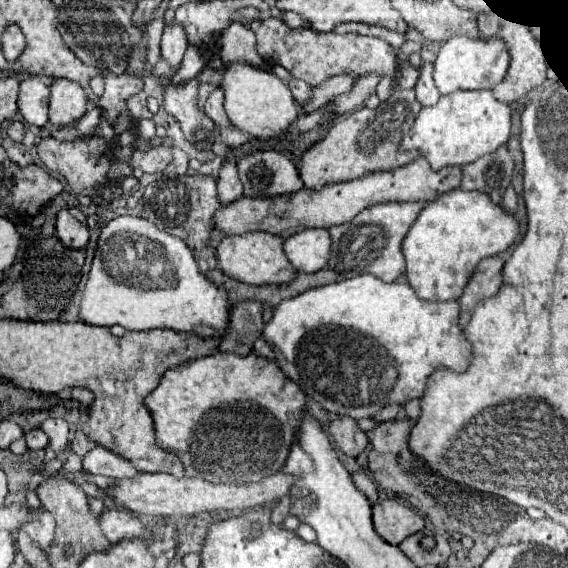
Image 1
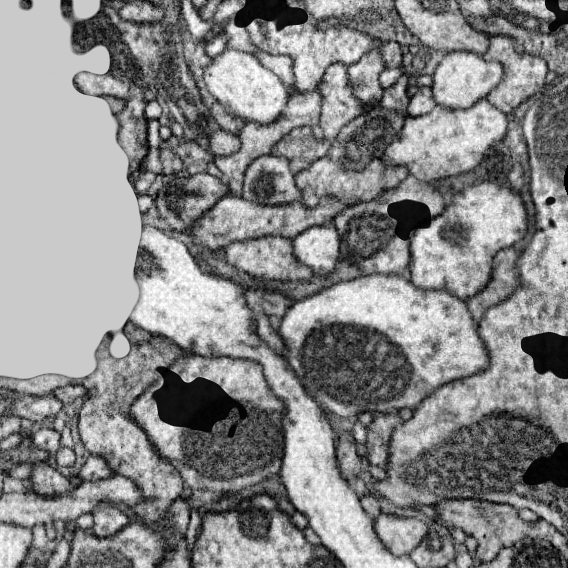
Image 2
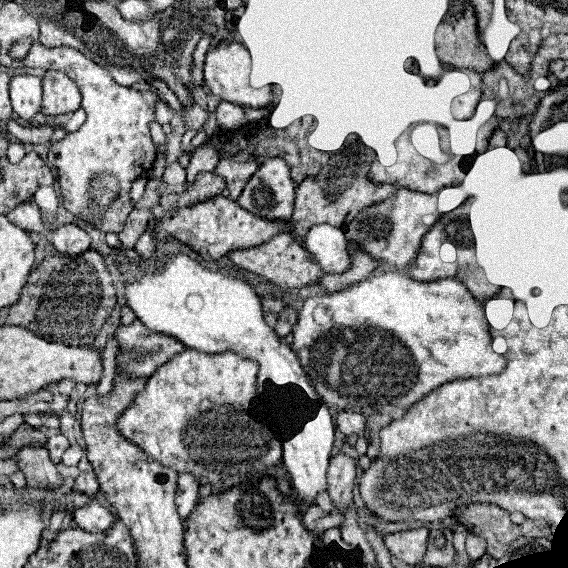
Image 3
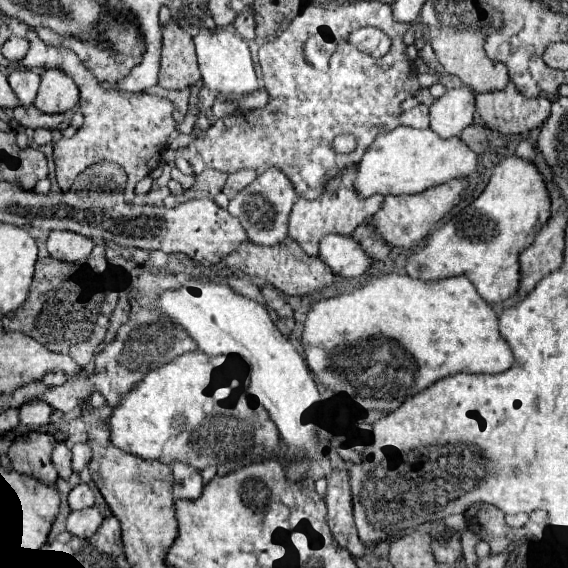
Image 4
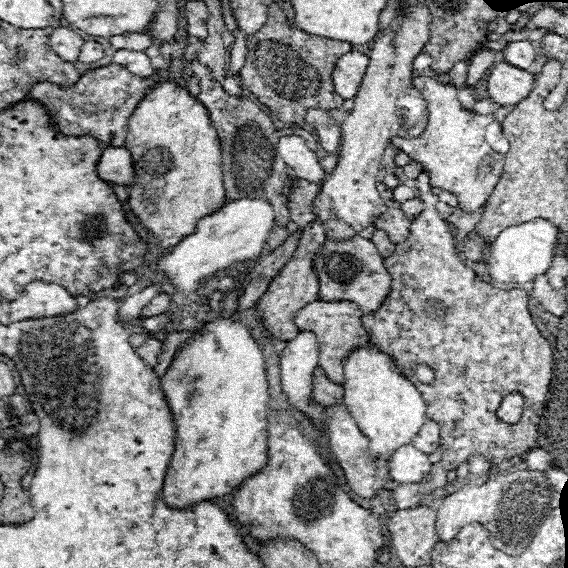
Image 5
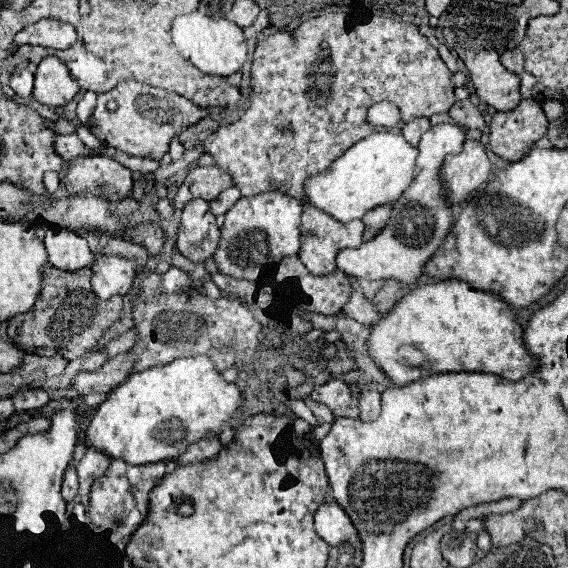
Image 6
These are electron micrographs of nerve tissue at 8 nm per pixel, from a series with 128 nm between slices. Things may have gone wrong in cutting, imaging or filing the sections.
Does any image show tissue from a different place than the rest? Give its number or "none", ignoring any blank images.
none

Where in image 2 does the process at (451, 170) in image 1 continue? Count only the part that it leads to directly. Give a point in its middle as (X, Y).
(232, 219)

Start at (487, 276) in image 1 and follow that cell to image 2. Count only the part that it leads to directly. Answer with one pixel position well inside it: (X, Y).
(505, 280)

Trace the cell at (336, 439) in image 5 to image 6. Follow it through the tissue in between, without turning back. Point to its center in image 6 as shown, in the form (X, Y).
(463, 173)

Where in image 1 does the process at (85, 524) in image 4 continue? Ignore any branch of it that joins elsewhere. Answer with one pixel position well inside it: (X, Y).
(116, 525)

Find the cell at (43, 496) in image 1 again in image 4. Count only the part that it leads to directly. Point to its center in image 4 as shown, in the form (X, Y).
(31, 454)

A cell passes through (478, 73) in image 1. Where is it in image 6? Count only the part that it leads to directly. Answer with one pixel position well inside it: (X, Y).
(420, 222)

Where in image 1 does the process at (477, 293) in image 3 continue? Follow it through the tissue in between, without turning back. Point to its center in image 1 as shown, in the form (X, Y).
(442, 250)

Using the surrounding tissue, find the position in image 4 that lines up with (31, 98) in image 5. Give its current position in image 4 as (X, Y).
(135, 561)

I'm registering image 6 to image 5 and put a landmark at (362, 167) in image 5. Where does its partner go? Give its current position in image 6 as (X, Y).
(157, 223)

